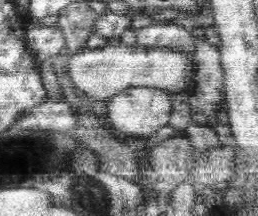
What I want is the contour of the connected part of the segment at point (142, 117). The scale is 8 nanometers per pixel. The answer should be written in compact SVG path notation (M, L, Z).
M128 85L127 88L123 88L115 96L109 98L109 103L107 103L108 122L112 128L120 133L125 133L128 136L148 137L157 132L159 128L169 124L169 118L173 112L173 95L177 93L179 91L174 92L169 88L155 88L154 85Z

